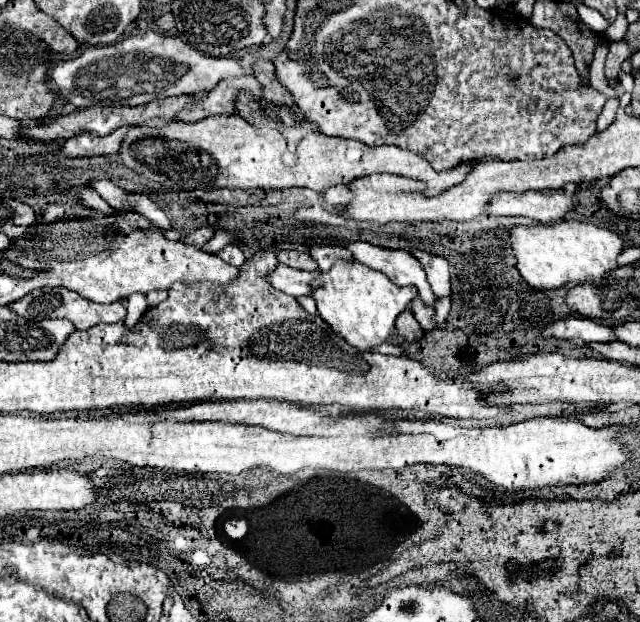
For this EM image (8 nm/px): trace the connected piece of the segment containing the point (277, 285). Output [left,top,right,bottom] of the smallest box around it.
[267,264,319,296]

